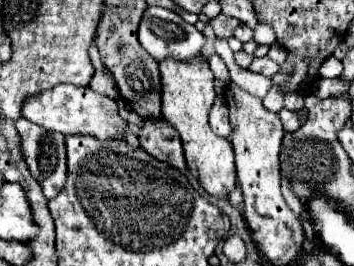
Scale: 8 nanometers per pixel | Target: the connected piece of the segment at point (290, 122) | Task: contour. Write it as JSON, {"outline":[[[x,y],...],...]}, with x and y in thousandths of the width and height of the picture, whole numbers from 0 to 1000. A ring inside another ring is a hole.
{"outline":[[[797,410],[791,447],[797,447],[797,470],[802,470],[802,492],[836,492],[847,477],[847,455],[842,455],[836,425],[825,425],[825,417]]]}

